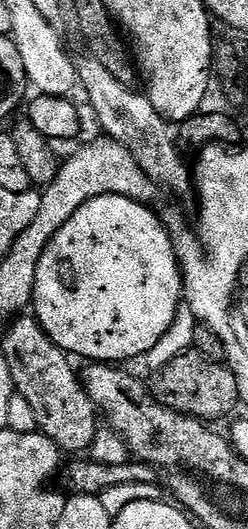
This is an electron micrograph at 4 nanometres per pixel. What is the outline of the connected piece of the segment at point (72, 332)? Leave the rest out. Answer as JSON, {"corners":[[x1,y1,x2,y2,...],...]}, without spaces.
{"corners":[[100,196,79,206,55,238,51,238,47,250,43,250,35,274,31,308,41,329,66,354,82,356,85,362,121,362,117,360,144,357,151,346,167,334,182,304,181,269,162,217,157,217,140,200,126,196]]}

